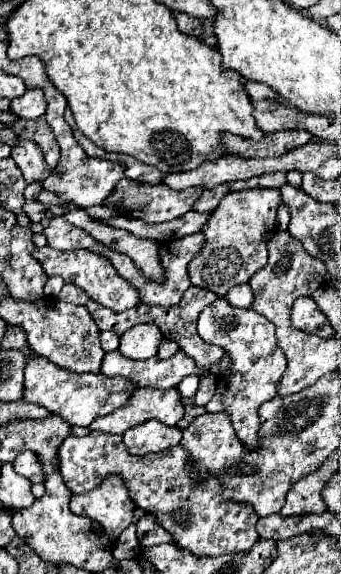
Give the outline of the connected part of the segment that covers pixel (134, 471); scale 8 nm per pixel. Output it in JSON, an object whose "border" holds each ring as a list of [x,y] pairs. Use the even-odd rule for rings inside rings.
{"border":[[[91,432],[83,438],[75,438],[69,436],[63,440],[63,444],[59,446],[60,458],[60,474],[65,481],[66,486],[72,494],[83,494],[89,492],[91,488],[95,488],[97,484],[101,484],[101,480],[107,474],[121,474],[121,478],[125,480],[125,486],[129,490],[129,496],[135,500],[135,504],[143,510],[147,510],[149,514],[155,514],[157,522],[173,534],[173,542],[181,548],[191,550],[197,556],[219,556],[219,554],[227,554],[227,552],[241,552],[241,550],[249,550],[259,534],[255,532],[255,522],[259,520],[255,510],[249,504],[237,504],[231,500],[223,498],[223,486],[217,478],[209,478],[208,485],[199,486],[195,480],[189,478],[189,458],[187,452],[181,446],[173,446],[169,450],[157,452],[157,454],[145,454],[145,456],[133,456],[129,454],[129,450],[125,448],[121,436],[115,434],[101,434],[101,432]]]}

